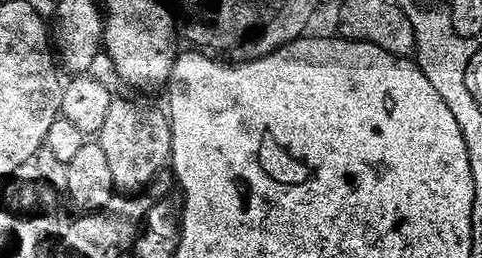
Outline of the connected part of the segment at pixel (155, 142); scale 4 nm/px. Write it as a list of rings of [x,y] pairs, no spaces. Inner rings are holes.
[[[111,97],[108,116],[100,124],[96,140],[104,151],[112,171],[112,184],[119,194],[145,191],[157,174],[167,169],[172,148],[172,132],[167,111],[146,102],[133,102],[130,98]]]

